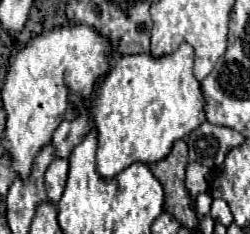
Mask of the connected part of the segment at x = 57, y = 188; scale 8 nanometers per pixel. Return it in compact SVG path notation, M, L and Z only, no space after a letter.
M53 159L53 163L49 165L49 169L45 173L45 187L47 187L47 195L49 195L51 203L59 203L59 199L65 191L67 175L69 175L67 159Z

